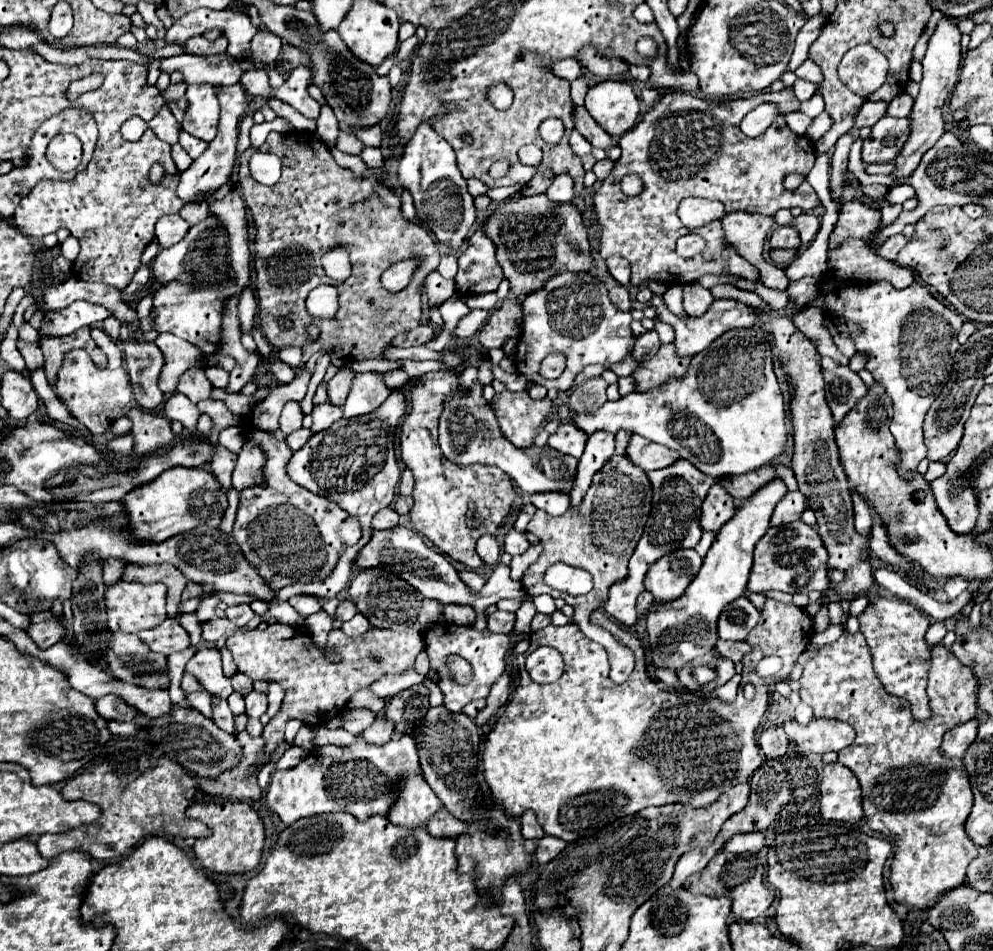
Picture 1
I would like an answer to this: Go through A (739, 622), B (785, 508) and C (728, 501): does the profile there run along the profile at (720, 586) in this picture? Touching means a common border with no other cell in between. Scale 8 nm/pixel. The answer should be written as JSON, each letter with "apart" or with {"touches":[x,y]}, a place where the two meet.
{"A":{"touches":[721,613]},"B":{"touches":[774,508]},"C":{"touches":[729,520]}}

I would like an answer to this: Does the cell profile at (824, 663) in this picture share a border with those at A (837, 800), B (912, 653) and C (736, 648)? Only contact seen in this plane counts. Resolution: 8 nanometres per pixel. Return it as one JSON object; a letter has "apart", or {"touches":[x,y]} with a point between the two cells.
{"A":{"touches":[857,780]},"B":{"touches":[897,695]},"C":"apart"}

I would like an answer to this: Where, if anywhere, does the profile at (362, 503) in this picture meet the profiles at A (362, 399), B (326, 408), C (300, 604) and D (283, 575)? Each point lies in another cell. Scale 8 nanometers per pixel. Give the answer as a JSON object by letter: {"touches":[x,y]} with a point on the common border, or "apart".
{"A":{"touches":[372,410]},"B":{"touches":[328,427]},"C":{"touches":[304,593]},"D":{"touches":[335,504]}}

